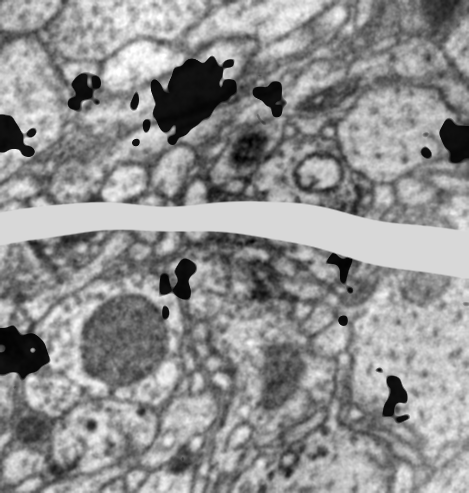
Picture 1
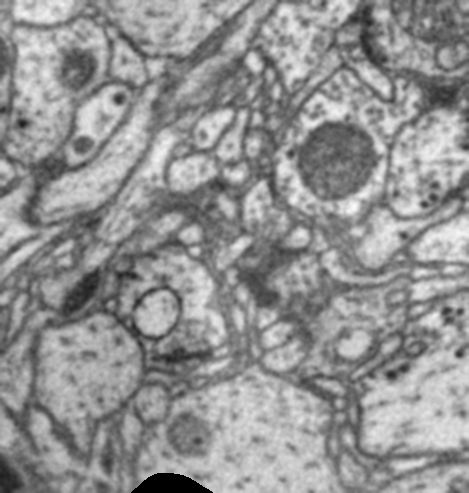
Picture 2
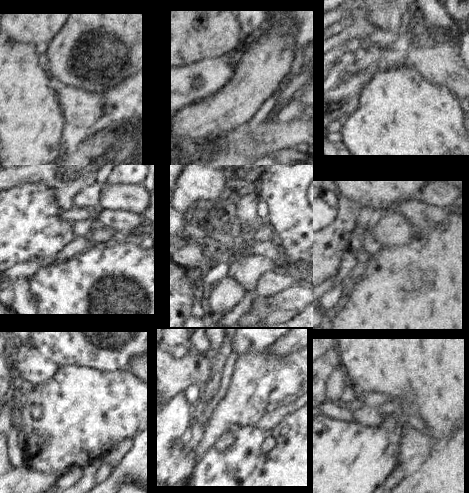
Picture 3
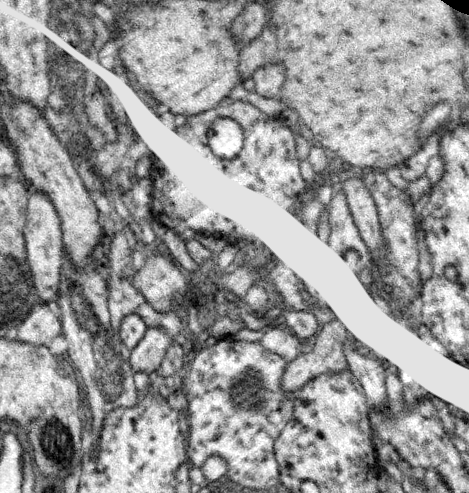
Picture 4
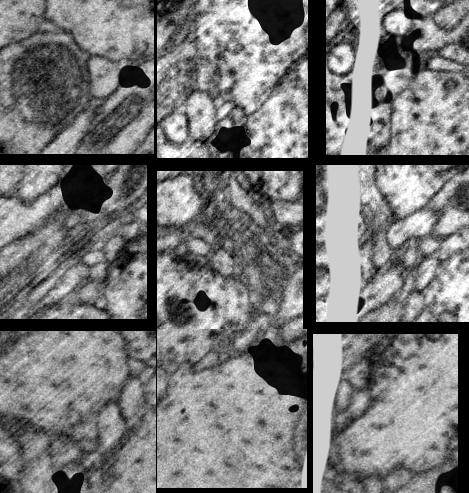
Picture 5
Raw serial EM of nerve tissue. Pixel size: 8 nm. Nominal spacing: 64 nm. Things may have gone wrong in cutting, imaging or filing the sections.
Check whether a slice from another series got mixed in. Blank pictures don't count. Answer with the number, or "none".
none

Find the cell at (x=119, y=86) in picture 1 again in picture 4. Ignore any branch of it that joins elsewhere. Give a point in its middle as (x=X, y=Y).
(x=45, y=244)

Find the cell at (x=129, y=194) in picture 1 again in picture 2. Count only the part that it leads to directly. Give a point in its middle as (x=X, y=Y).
(x=207, y=133)

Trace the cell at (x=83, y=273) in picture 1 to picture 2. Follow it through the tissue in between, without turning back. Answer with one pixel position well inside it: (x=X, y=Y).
(x=331, y=62)

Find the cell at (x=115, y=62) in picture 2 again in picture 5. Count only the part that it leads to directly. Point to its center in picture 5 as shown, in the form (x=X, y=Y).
(x=104, y=76)

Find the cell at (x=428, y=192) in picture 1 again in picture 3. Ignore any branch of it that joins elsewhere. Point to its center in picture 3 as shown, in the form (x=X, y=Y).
(x=392, y=230)

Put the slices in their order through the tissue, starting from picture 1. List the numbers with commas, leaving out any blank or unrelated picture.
1, 2, 3, 4, 5

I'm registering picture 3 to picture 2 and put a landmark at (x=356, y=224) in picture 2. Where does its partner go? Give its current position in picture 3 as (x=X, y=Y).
(x=170, y=348)

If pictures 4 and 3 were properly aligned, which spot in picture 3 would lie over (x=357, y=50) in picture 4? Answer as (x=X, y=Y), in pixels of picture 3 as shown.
(x=445, y=302)

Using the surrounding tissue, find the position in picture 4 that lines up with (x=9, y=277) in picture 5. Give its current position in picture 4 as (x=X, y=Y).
(x=76, y=109)

